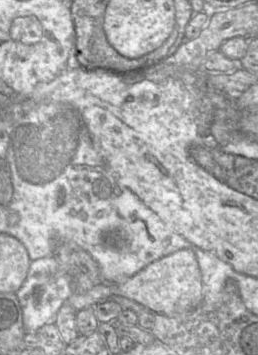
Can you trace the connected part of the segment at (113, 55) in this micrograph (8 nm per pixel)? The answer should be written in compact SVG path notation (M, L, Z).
M95 29L90 40L91 67L86 69L103 69L113 72L132 72L145 67L150 59L128 59L121 56L108 42L103 29Z

